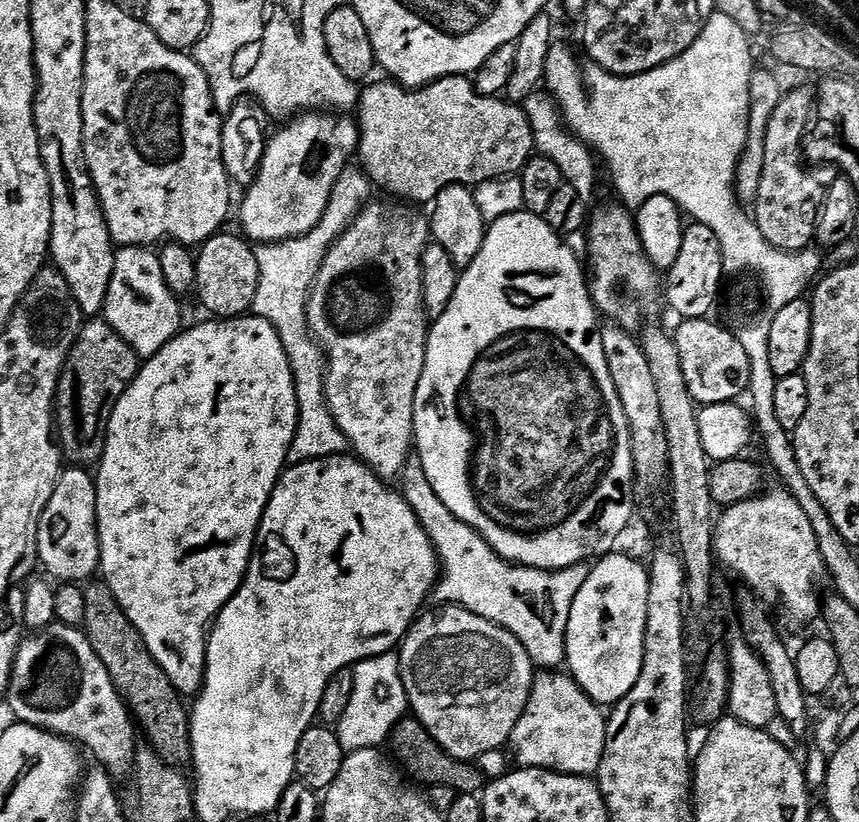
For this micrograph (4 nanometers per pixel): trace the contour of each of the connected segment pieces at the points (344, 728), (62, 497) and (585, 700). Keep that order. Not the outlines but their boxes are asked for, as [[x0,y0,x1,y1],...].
[[334,651,408,753],[36,466,100,582],[510,672,608,777]]

